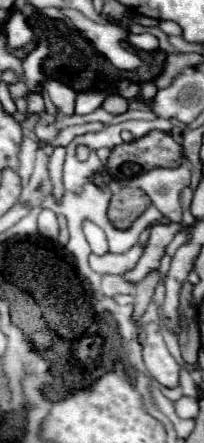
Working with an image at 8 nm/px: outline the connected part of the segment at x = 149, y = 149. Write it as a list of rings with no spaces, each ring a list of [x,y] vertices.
[[[150,132],[130,144],[120,144],[112,150],[110,158],[108,158],[108,170],[110,172],[120,172],[122,164],[146,164],[146,170],[152,170],[152,168],[180,168],[182,166],[182,160],[184,160],[184,148],[180,142],[176,142],[170,134],[166,132]]]

